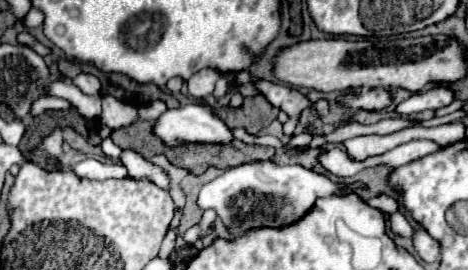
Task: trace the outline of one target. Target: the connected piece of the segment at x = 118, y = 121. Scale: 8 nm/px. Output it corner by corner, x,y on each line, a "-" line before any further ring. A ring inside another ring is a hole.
101,95
101,102
103,105
103,114
100,118
101,125
111,127
111,129
119,129
125,125
131,125
139,119
139,111
133,105
127,105
123,101
117,101
111,95

